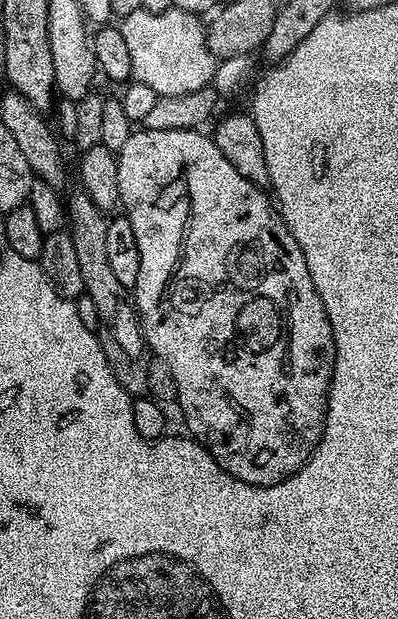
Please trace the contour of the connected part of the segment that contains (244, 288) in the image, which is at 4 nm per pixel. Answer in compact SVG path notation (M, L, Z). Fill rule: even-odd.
M139 128L140 131L131 132L128 143L124 143L124 147L117 150L118 158L118 200L125 216L129 217L132 223L132 231L136 231L136 247L140 247L140 275L136 275L136 283L132 290L133 301L138 309L138 315L141 318L143 335L146 336L146 342L149 345L151 354L157 360L168 363L168 371L172 371L172 379L176 379L176 405L182 408L182 417L186 420L189 436L205 445L207 451L216 459L216 463L220 463L220 467L224 467L224 471L228 471L236 479L240 479L249 485L275 485L284 479L288 479L292 474L298 473L300 467L304 467L304 463L314 453L314 448L318 445L319 439L322 437L322 427L326 420L326 394L330 392L330 377L334 374L334 336L332 335L332 327L328 323L328 315L324 311L324 303L320 299L320 295L314 286L314 277L308 275L308 263L304 263L304 255L300 251L300 247L296 243L296 239L292 239L292 235L288 231L288 227L282 221L282 215L272 204L271 198L266 197L259 186L253 185L244 175L240 175L240 171L236 171L236 167L232 167L232 163L228 163L228 159L224 159L224 151L220 151L220 147L216 147L213 136L202 134L198 129L147 129Z

